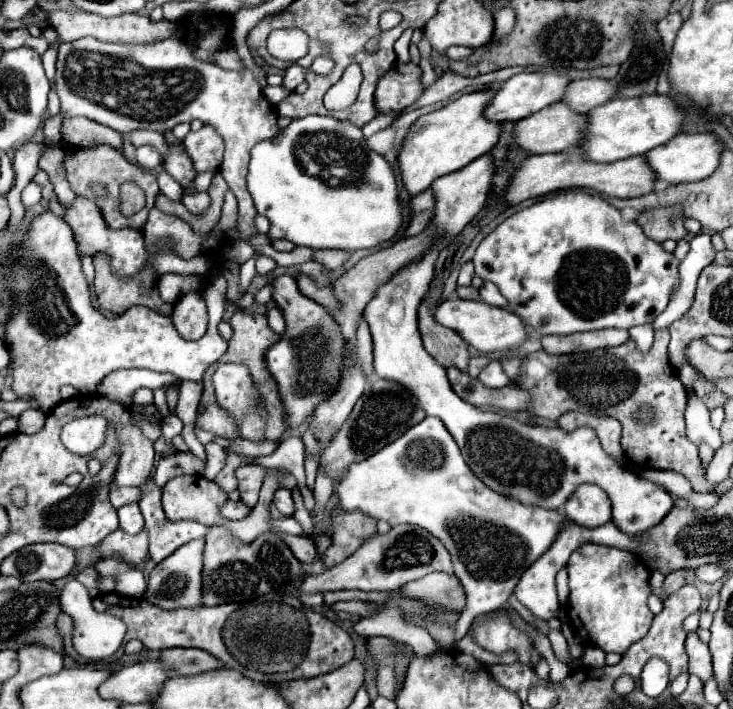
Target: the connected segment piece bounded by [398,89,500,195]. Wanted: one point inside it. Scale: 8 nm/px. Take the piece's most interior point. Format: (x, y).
(443, 141)

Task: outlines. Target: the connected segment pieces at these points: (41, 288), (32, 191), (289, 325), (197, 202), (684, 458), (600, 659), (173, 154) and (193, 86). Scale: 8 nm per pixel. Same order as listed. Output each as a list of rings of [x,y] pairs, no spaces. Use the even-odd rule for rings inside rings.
[[[46,211],[44,215],[34,217],[32,227],[30,227],[30,231],[28,231],[26,243],[22,245],[22,249],[18,249],[18,251],[14,253],[12,265],[10,265],[10,287],[12,287],[14,293],[18,293],[18,295],[16,295],[16,301],[14,301],[14,315],[12,315],[12,319],[8,321],[8,325],[6,325],[6,337],[8,337],[10,345],[12,345],[12,377],[14,377],[14,385],[12,385],[12,387],[14,387],[14,393],[16,393],[18,397],[26,397],[26,395],[34,397],[34,399],[40,403],[40,409],[42,409],[44,413],[52,411],[52,407],[58,405],[58,401],[60,401],[58,389],[60,389],[62,385],[72,385],[72,387],[76,387],[76,389],[82,389],[84,393],[86,393],[88,389],[90,389],[92,393],[96,393],[98,383],[100,383],[108,373],[112,373],[112,371],[116,371],[116,369],[150,369],[150,371],[156,371],[156,373],[172,373],[172,375],[176,375],[180,381],[186,381],[186,379],[188,379],[188,381],[202,381],[204,371],[206,371],[212,363],[216,363],[216,361],[226,353],[226,347],[228,347],[228,343],[220,337],[220,333],[218,333],[218,329],[216,329],[218,323],[222,321],[222,313],[224,313],[224,307],[226,307],[226,297],[224,297],[224,293],[226,293],[226,279],[224,279],[224,277],[216,277],[216,279],[210,281],[210,285],[202,291],[202,293],[204,293],[204,301],[206,301],[206,305],[208,305],[210,323],[208,323],[206,335],[204,335],[202,339],[198,339],[198,341],[186,341],[186,339],[182,339],[182,337],[178,335],[176,327],[172,327],[172,317],[160,315],[160,313],[156,313],[156,311],[148,311],[148,307],[130,307],[130,309],[128,309],[126,313],[122,313],[122,315],[104,317],[104,315],[102,315],[100,311],[96,311],[96,309],[92,307],[92,303],[90,303],[90,291],[88,291],[88,283],[86,283],[86,277],[84,277],[84,273],[82,273],[82,267],[80,267],[80,257],[78,257],[78,251],[76,251],[76,243],[74,243],[74,239],[72,239],[72,229],[68,227],[68,223],[66,223],[64,219],[52,215],[50,211]]]
[[[30,183],[24,191],[22,191],[22,205],[24,205],[24,209],[28,211],[28,209],[32,209],[38,201],[40,201],[40,185],[36,185],[36,183]]]
[[[278,275],[270,281],[270,285],[272,299],[284,311],[286,333],[266,353],[266,363],[268,371],[278,383],[280,397],[286,405],[288,423],[290,427],[298,427],[316,409],[316,405],[334,391],[340,379],[340,369],[346,365],[344,341],[338,335],[336,323],[330,317],[330,313],[316,301],[304,297],[298,291],[294,277]]]
[[[206,191],[204,193],[196,193],[196,195],[184,195],[182,203],[190,213],[200,215],[210,207],[210,195]]]
[[[660,329],[656,331],[654,345],[648,355],[638,351],[632,341],[626,341],[620,347],[572,355],[548,355],[546,351],[536,351],[522,359],[520,375],[514,385],[524,385],[530,393],[526,411],[548,421],[558,421],[568,411],[618,419],[622,425],[621,448],[634,467],[646,463],[646,469],[678,471],[692,483],[694,491],[706,493],[712,491],[714,485],[706,483],[698,449],[684,433],[684,409],[688,397],[676,369],[668,363],[668,341],[670,333]],[[642,405],[654,409],[654,421],[650,425],[642,425],[634,417]]]
[[[586,647],[584,655],[582,655],[582,663],[588,667],[602,667],[604,665],[604,651],[600,647]]]
[[[170,147],[170,155],[164,157],[164,169],[166,169],[184,189],[188,189],[188,187],[194,183],[196,171],[194,171],[194,167],[192,167],[190,157],[188,157],[186,151],[180,149],[180,147]]]
[[[82,37],[76,41],[62,43],[58,49],[58,63],[56,63],[56,83],[60,83],[60,113],[64,119],[70,117],[88,117],[96,123],[102,123],[122,135],[130,135],[138,129],[158,131],[166,133],[172,131],[178,123],[190,123],[192,119],[200,119],[202,123],[212,123],[216,131],[224,137],[226,151],[224,161],[220,165],[220,173],[224,181],[228,183],[230,191],[238,199],[238,231],[244,235],[254,235],[256,229],[252,227],[252,219],[256,215],[252,197],[246,189],[246,171],[250,161],[250,149],[264,139],[272,139],[280,133],[276,127],[278,113],[266,99],[262,97],[262,91],[258,89],[254,75],[250,69],[244,71],[226,71],[212,63],[202,63],[192,57],[192,51],[188,45],[178,39],[170,37],[156,43],[146,45],[132,45],[132,43],[106,43],[98,41],[94,37]]]

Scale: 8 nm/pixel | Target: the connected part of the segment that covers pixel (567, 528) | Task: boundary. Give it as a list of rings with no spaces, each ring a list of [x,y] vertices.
[[[564,521],[564,525],[560,527],[558,531],[558,537],[556,541],[552,543],[552,547],[540,555],[540,559],[536,559],[520,577],[516,589],[514,589],[514,595],[518,597],[518,601],[528,607],[538,619],[546,621],[550,617],[556,617],[558,615],[558,609],[560,609],[560,603],[558,603],[558,597],[556,597],[556,585],[554,585],[554,577],[558,573],[560,567],[566,565],[568,557],[572,555],[572,551],[576,551],[578,547],[582,547],[584,543],[596,543],[596,545],[610,545],[610,547],[618,547],[618,549],[626,549],[626,551],[632,551],[638,543],[638,537],[632,537],[632,535],[626,535],[622,533],[614,523],[606,523],[602,527],[596,527],[596,529],[586,529],[586,527],[580,527],[580,525],[574,525],[572,521]]]

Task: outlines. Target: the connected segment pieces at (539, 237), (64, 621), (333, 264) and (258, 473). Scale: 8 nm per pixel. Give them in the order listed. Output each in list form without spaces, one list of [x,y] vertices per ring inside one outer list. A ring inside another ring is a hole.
[[[580,191],[548,197],[508,217],[478,245],[472,263],[478,277],[498,285],[510,303],[508,309],[540,335],[570,335],[606,327],[630,329],[634,325],[652,323],[654,317],[666,309],[678,285],[680,265],[660,243],[648,239],[638,223],[622,221],[616,207],[596,195]]]
[[[60,613],[56,619],[56,629],[62,635],[62,643],[64,643],[64,655],[70,655],[70,617],[66,613]]]
[[[322,249],[322,251],[314,251],[312,253],[312,261],[320,263],[326,269],[336,269],[340,267],[344,261],[348,259],[346,251],[332,251],[332,249]]]
[[[244,465],[236,469],[240,501],[248,507],[254,507],[258,501],[258,491],[264,481],[264,467],[262,465]]]

